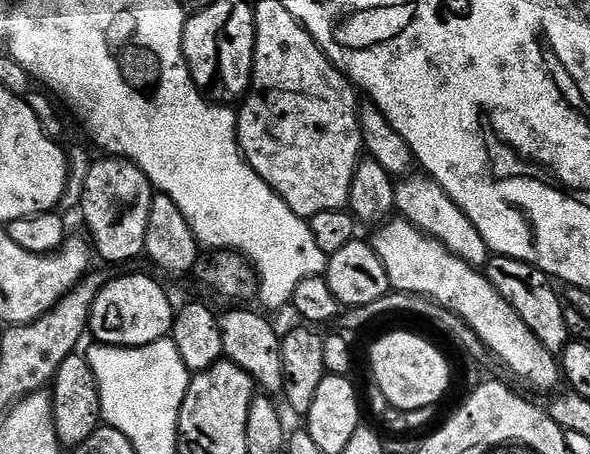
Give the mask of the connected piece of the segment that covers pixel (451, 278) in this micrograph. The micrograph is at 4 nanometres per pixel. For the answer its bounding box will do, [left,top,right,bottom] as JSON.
[370,218,562,388]

